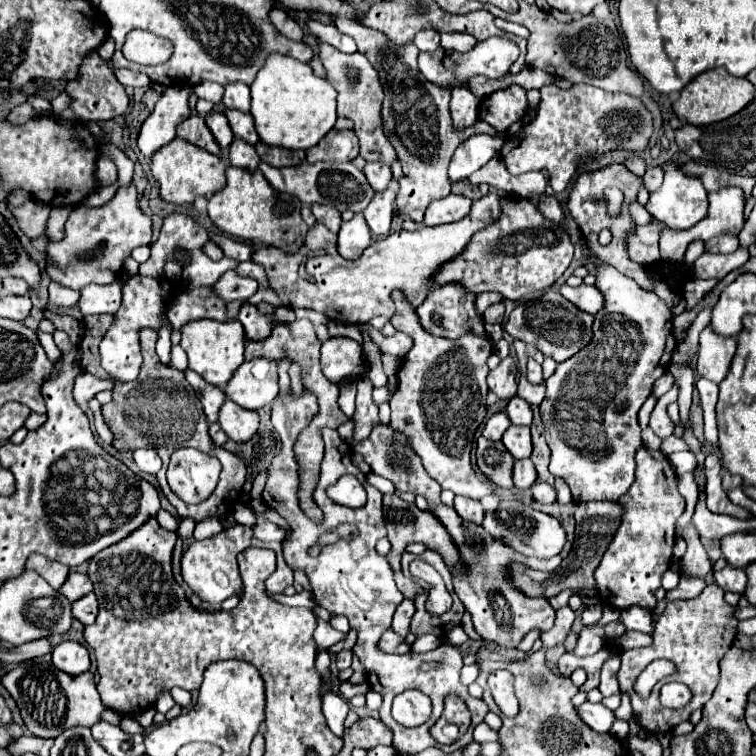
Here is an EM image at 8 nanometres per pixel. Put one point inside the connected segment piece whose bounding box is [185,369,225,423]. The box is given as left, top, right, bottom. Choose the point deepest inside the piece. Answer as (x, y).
(211, 398)

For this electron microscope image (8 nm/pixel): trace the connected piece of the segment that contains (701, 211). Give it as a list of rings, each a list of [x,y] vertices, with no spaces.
[[[665,161],[665,163],[661,163],[661,167],[665,169],[665,181],[659,191],[651,193],[647,211],[671,229],[689,229],[707,215],[707,191],[697,177],[689,177],[689,175],[681,173],[679,163]]]

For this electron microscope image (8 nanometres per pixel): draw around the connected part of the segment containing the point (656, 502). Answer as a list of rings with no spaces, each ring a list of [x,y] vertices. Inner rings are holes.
[[[639,447],[635,453],[637,473],[631,489],[621,495],[615,503],[623,509],[621,525],[607,547],[599,569],[595,571],[597,585],[601,593],[601,601],[605,605],[613,605],[619,609],[641,605],[645,609],[653,609],[655,589],[661,587],[661,575],[669,569],[673,559],[673,543],[675,543],[675,521],[685,511],[685,499],[677,491],[677,475],[669,459],[661,451],[649,451],[647,447]]]

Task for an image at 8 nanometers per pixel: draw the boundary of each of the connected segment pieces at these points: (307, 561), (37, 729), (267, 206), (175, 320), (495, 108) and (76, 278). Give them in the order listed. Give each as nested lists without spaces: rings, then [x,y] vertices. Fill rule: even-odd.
[[[303,391],[303,395],[299,399],[293,399],[291,393],[283,399],[283,401],[275,401],[273,405],[273,411],[271,411],[271,423],[273,427],[277,429],[279,437],[281,437],[281,451],[279,455],[273,457],[273,463],[271,463],[271,473],[269,473],[269,479],[267,479],[267,485],[263,489],[263,501],[265,505],[269,505],[273,511],[277,511],[293,529],[293,535],[289,541],[283,543],[283,555],[285,555],[285,561],[293,567],[293,569],[299,569],[303,571],[307,577],[309,577],[309,583],[311,583],[311,589],[313,589],[313,597],[315,601],[329,609],[333,615],[347,615],[349,623],[353,629],[359,631],[359,637],[357,637],[357,645],[353,647],[353,653],[359,657],[359,661],[363,663],[365,671],[367,671],[367,681],[371,685],[373,691],[377,691],[381,697],[383,697],[383,705],[379,709],[379,717],[381,721],[393,731],[393,747],[399,749],[401,753],[419,753],[427,747],[439,747],[443,749],[445,753],[453,753],[457,751],[459,747],[465,747],[473,741],[473,729],[483,721],[483,717],[487,715],[487,705],[481,701],[481,699],[473,699],[469,693],[467,693],[467,687],[463,687],[459,683],[459,671],[463,667],[463,657],[459,653],[457,647],[449,645],[449,643],[441,643],[437,649],[433,651],[427,651],[427,653],[407,653],[407,655],[387,655],[387,653],[381,653],[377,649],[377,641],[379,641],[379,635],[383,631],[387,631],[391,627],[391,619],[393,619],[393,613],[395,613],[395,607],[403,601],[403,595],[401,591],[395,587],[395,581],[393,581],[393,571],[387,563],[385,557],[381,557],[377,551],[375,551],[375,543],[385,537],[385,521],[383,521],[383,495],[379,489],[375,489],[373,485],[367,483],[365,475],[351,463],[351,451],[349,447],[341,441],[337,429],[321,429],[321,435],[323,435],[323,441],[325,441],[325,457],[323,457],[323,463],[321,463],[321,477],[319,477],[319,485],[315,489],[315,501],[317,505],[323,509],[325,513],[325,523],[323,525],[317,525],[317,523],[311,523],[303,511],[299,509],[297,505],[297,489],[299,489],[299,475],[297,475],[297,463],[293,459],[293,443],[297,439],[297,435],[311,423],[311,419],[315,417],[315,411],[317,411],[317,399],[313,393],[309,391]],[[345,473],[353,473],[365,487],[367,491],[367,503],[359,509],[351,509],[351,507],[345,507],[345,505],[339,505],[335,501],[331,501],[325,493],[325,489],[329,485],[335,485],[337,479]],[[341,523],[351,523],[359,529],[357,537],[353,537],[351,541],[343,541],[339,539],[337,543],[333,545],[327,545],[321,549],[321,553],[317,557],[311,557],[309,555],[309,549],[311,545],[317,545],[319,543],[319,537],[331,529],[335,529],[337,525]],[[423,663],[431,663],[433,667],[429,671],[421,671],[421,665]],[[407,689],[417,689],[421,693],[425,693],[431,703],[433,703],[433,715],[431,719],[425,723],[425,725],[419,725],[419,727],[403,727],[399,725],[393,717],[391,717],[391,701],[395,695],[407,691]],[[447,695],[457,695],[459,699],[463,699],[471,711],[471,727],[469,731],[455,743],[451,745],[439,745],[429,729],[433,727],[433,723],[441,717],[443,713],[443,703],[445,703],[445,697]]]
[[[49,661],[21,663],[15,669],[7,671],[1,677],[1,683],[9,691],[9,695],[15,699],[15,703],[19,703],[17,707],[29,731],[43,739],[55,739],[59,731],[65,731],[77,725],[91,727],[93,723],[101,721],[101,713],[105,711],[105,705],[101,703],[91,671],[71,677],[59,671],[57,667],[53,667]]]
[[[237,167],[227,169],[227,185],[207,201],[209,217],[223,233],[245,241],[263,243],[267,247],[279,247],[283,253],[295,253],[305,241],[309,227],[301,219],[299,209],[301,201],[293,195],[271,191],[271,185],[263,179],[261,171],[249,173]]]
[[[201,287],[201,289],[181,289],[177,291],[175,299],[169,305],[167,311],[173,333],[171,333],[171,343],[177,345],[181,339],[181,327],[189,321],[197,319],[215,319],[215,321],[229,321],[225,301],[219,299],[211,287]]]
[[[511,85],[481,99],[479,107],[479,119],[501,133],[507,131],[513,123],[525,119],[529,103],[525,91],[519,85]]]
[[[133,183],[117,189],[111,201],[101,207],[75,207],[65,223],[65,237],[47,243],[47,275],[59,279],[63,287],[83,289],[89,283],[105,285],[107,279],[117,281],[123,261],[135,247],[151,243],[153,221],[139,207],[137,189]]]

